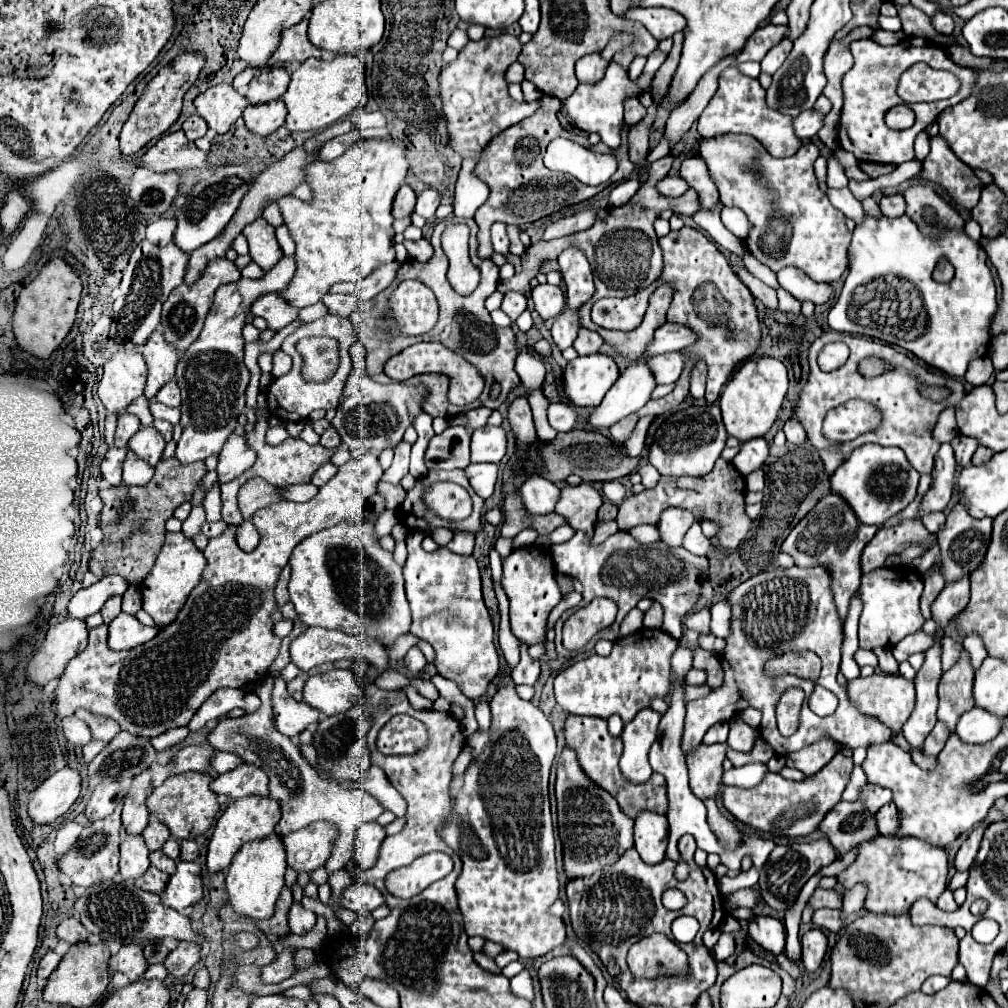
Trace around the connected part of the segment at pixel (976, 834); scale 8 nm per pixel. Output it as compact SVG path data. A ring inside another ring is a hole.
M979 824L971 834L969 838L961 844L957 856L955 856L955 870L969 870L975 856L977 856L977 850L979 850L979 844L981 844L981 838L983 838L983 832L985 832L985 824Z

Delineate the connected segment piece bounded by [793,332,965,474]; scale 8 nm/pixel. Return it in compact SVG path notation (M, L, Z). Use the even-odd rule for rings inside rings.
M825 332L823 336L819 336L811 346L809 346L809 380L807 384L803 386L803 390L799 392L799 398L795 402L795 408L793 408L793 416L801 422L801 426L805 428L807 432L807 438L809 442L815 446L815 448L829 448L829 440L825 440L821 436L821 422L827 414L827 410L835 408L835 406L841 406L845 404L847 400L851 398L861 398L869 404L873 404L879 412L881 412L881 424L865 434L865 436L859 436L857 440L851 440L851 442L845 442L845 446L841 446L843 454L849 456L855 448L863 446L865 442L873 442L873 444L881 444L881 446L897 446L901 448L911 466L919 472L919 474L931 474L931 468L933 468L933 456L935 452L939 450L939 442L935 442L931 438L931 430L937 422L937 416L943 408L947 406L957 406L957 402L965 396L965 388L963 388L963 382L961 380L955 380L955 378L949 378L937 370L931 370L927 368L921 360L917 358L909 358L901 352L897 352L891 344L887 342L881 342L881 340L873 340L873 338L867 338L867 336L853 336L853 334L843 334L843 332ZM835 340L843 340L849 348L851 348L851 356L849 360L833 370L833 372L821 372L819 366L817 366L817 352L827 344L827 342L835 342ZM863 358L881 358L885 362L889 362L893 368L883 372L881 376L875 376L875 378L865 378L863 374L857 372L857 364L863 360ZM923 386L943 386L943 388L949 388L951 394L947 400L941 400L941 402L933 402L933 400L927 400L921 396L919 388Z

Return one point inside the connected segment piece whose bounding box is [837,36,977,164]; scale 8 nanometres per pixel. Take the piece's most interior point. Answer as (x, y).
(862, 132)

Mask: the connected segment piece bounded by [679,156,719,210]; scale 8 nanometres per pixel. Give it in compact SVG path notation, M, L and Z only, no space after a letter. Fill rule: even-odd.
M685 158L679 170L679 176L697 192L701 210L709 210L719 204L719 194L715 182L709 178L707 166L701 158Z

